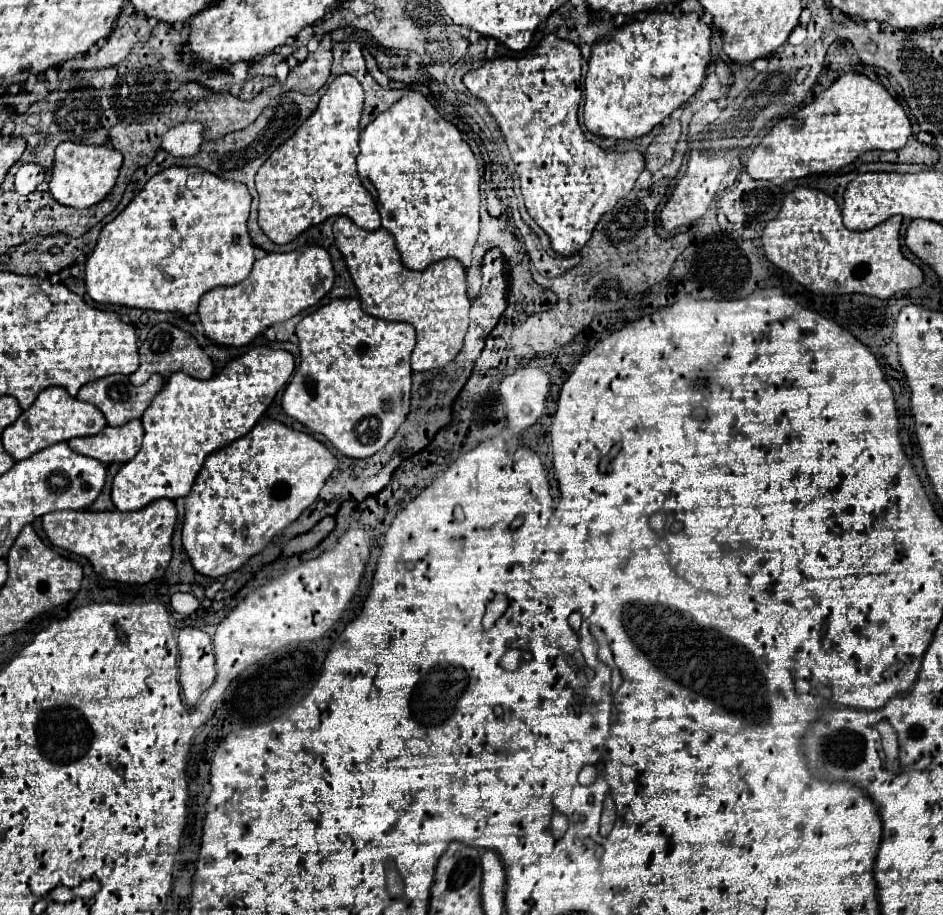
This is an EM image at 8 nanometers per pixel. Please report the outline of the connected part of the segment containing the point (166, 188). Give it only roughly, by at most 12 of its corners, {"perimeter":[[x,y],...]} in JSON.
{"perimeter":[[168,167],[100,231],[96,303],[196,313],[250,275],[246,185]]}

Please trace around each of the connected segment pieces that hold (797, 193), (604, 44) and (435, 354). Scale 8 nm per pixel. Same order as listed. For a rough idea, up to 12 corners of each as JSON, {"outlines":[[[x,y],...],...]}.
{"outlines":[[[796,187],[762,231],[766,257],[812,293],[918,287],[902,217],[850,231]],[[650,13],[592,45],[584,123],[650,133],[700,89],[710,27]],[[344,215],[334,237],[362,309],[414,325],[412,371],[462,349],[464,265],[400,261],[384,227]]]}

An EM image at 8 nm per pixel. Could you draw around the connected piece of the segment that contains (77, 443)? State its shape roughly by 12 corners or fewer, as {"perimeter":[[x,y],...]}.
{"perimeter":[[142,423],[106,425],[68,445],[102,463],[126,463],[140,451]]}

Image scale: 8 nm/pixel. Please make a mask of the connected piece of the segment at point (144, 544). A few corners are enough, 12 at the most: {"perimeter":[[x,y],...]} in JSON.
{"perimeter":[[176,505],[56,511],[52,545],[110,581],[148,583],[172,557]]}

